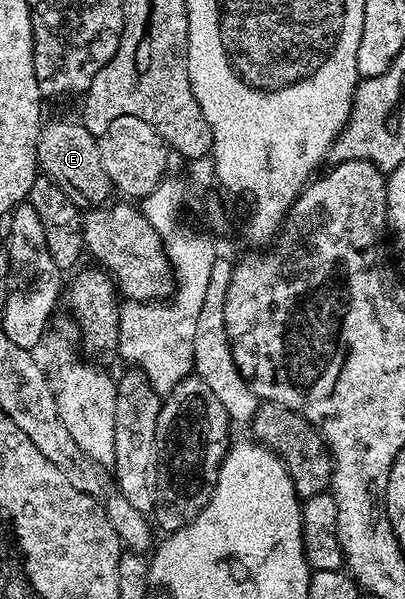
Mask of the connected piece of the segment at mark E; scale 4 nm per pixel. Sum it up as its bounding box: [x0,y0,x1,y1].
[36,120,114,210]

